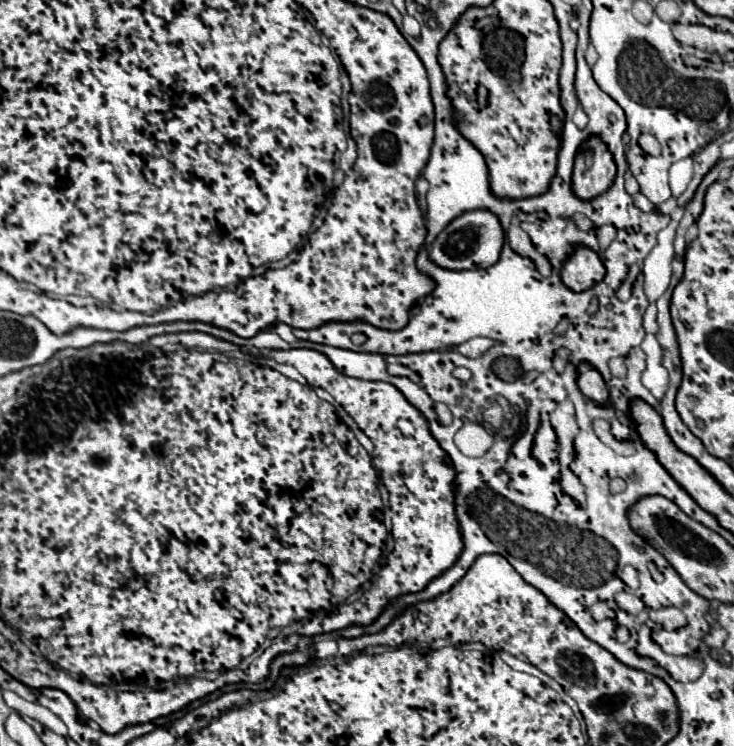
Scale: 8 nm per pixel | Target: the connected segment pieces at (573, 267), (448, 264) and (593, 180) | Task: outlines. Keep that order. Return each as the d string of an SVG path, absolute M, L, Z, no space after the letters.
M577 245L573 253L565 259L561 269L563 283L573 291L585 291L593 287L603 279L603 275L605 275L605 267L599 255L585 245Z
M477 209L477 211L465 211L457 219L453 219L435 239L433 249L431 249L431 259L445 267L445 269L479 269L479 267L489 267L499 261L501 249L505 243L505 231L501 229L499 219L487 211L487 209Z
M591 135L575 157L573 191L579 199L593 199L611 187L615 173L617 167L609 147L601 137Z

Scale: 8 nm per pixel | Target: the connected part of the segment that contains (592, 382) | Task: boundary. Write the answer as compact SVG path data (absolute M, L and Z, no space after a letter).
M579 365L577 375L579 375L577 385L583 395L587 395L589 399L593 399L599 405L609 403L607 385L605 385L601 373L597 373L597 369L593 369L593 365Z

